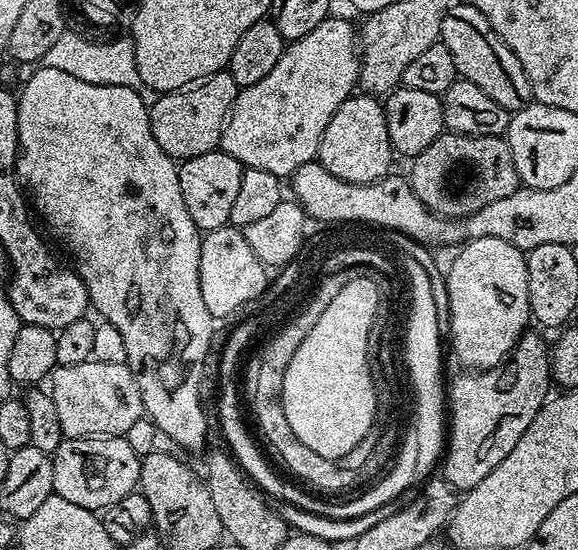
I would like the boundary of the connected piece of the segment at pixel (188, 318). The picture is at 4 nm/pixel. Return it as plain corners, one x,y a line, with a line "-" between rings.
37,67
37,70
36,70
36,73
34,73
34,75
33,75
33,76
32,76
32,77
31,77
31,78
30,78
30,79
29,79
29,80
26,80
26,81
23,81
23,84
22,84
22,87
24,87
24,89
22,89
22,90
21,90
21,89
19,89
19,92
18,92
18,99
17,99
17,102
16,102
16,105
17,105
17,106
18,106
18,146
19,146
19,147
20,147
20,153
19,153
19,154
18,154
18,155
17,155
17,156
16,156
16,172
96,172
96,206
95,206
95,208
94,208
94,214
93,214
93,215
92,215
92,217
90,217
90,222
81,222
81,223
78,223
78,224
74,224
74,225
71,225
71,228
68,228
68,229
65,229
65,230
64,230
64,231
63,231
63,232
65,232
65,234
64,234
64,244
65,244
65,246
66,246
66,247
68,247
68,248
69,248
69,250
70,250
70,251
72,251
72,260
73,260
73,261
72,261
72,260
71,260
71,263
72,263
72,264
73,264
73,265
74,265
74,267
75,267
75,270
76,270
76,273
77,273
77,274
79,274
79,275
80,275
80,277
81,277
81,278
82,278
82,282
83,282
83,283
84,283
84,285
85,285
85,286
86,286
86,290
87,290
87,291
88,291
88,299
89,299
89,301
90,301
90,304
91,304
91,307
92,307
92,308
93,308
93,309
95,309
95,311
96,311
96,308
97,308
97,310
98,310
98,311
100,311
100,312
101,312
101,314
102,314
102,315
100,315
100,316
101,316
101,317
103,317
103,319
104,319
104,320
105,320
105,321
108,321
108,322
110,322
110,323
112,323
112,324
113,324
113,325
114,325
114,326
116,326
116,327
117,327
117,328
118,328
118,332
119,332
119,334
122,334
122,339
123,339
123,341
124,341
124,343
125,343
125,344
126,344
126,354
127,354
127,355
128,355
128,360
127,360
127,366
128,366
128,369
129,369
129,370
130,370
130,371
131,371
131,372
132,372
132,373
133,373
133,374
134,374
134,382
138,382
138,390
139,390
139,391
140,391
140,393
141,393
141,394
142,394
142,402
143,402
143,403
144,403
144,411
145,411
145,413
146,413
146,415
148,415
148,417
149,417
149,418
151,418
151,419
152,419
152,421
153,421
153,422
155,422
155,424
156,424
156,427
157,427
157,429
159,429
159,431
160,431
160,432
161,432
161,433
163,433
163,435
164,435
164,432
165,432
165,434
166,434
166,435
168,435
168,436
169,436
169,438
170,438
170,439
172,439
172,440
173,440
173,442
174,442
174,443
176,443
176,444
177,444
177,446
178,446
178,447
180,447
180,448
185,448
185,450
186,450
186,451
188,451
188,452
196,452
196,451
198,451
198,450
199,450
199,448
200,448
200,447
202,447
202,446
203,446
203,444
204,444
204,443
206,443
206,442
207,442
207,440
208,440
208,416
207,416
207,414
206,414
206,413
204,413
204,404
203,404
203,402
202,402
202,401
200,401
200,388
201,388
201,392
202,392
202,385
203,385
203,384
204,384
204,383
205,383
205,380
206,380
206,364
205,364
205,361
207,361
207,359
208,359
208,356
209,356
209,353
211,353
211,352
212,352
212,351
213,351
213,348
214,348
214,345
213,345
213,343
212,343
212,336
213,336
213,333
214,333
214,317
213,317
213,316
212,316
212,315
211,315
211,314
210,314
210,310
206,310
206,302
202,302
202,286
201,286
201,285
200,285
200,241
201,241
201,239
202,239
202,233
201,233
201,231
200,231
200,229
198,229
198,228
196,228
196,227
195,227
195,226
194,226
194,218
190,218
190,210
186,210
186,202
182,202
182,186
178,186
178,174
179,174
179,173
180,173
180,169
179,169
179,167
178,167
178,164
177,164
177,161
175,161
175,160
172,160
172,159
170,159
170,157
168,157
168,155
166,155
166,153
164,153
164,151
163,151
163,150
162,150
162,146
158,146
158,142
154,142
154,130
150,130
150,118
149,118
149,117
148,117
148,107
147,107
147,106
146,106
146,105
145,105
145,104
144,104
144,103
143,103
143,102
142,102
142,98
141,98
141,97
140,97
140,96
139,96
139,95
138,95
138,94
137,94
137,93
136,93
136,92
135,92
135,90
133,90
133,89
132,89
132,88
127,88
127,87
126,87
126,86
110,86
110,85
109,85
109,84
95,84
95,83
94,83
94,82
82,82
82,78
74,78
74,74
65,74
65,72
63,72
63,70
54,70
54,69
53,69
53,68
42,68
42,67

